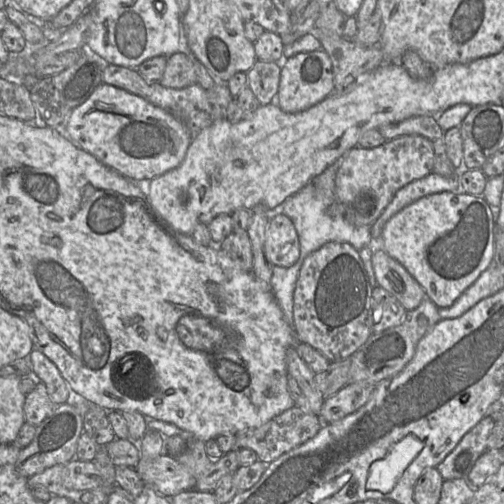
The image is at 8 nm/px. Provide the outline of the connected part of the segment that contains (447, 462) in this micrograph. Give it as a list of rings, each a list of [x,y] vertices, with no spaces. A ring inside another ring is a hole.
[[[482,418],[436,467],[444,480],[466,478],[477,459],[487,450],[487,439],[495,421]]]

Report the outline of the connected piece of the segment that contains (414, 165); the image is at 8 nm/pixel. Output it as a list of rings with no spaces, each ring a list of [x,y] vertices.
[[[402,135],[374,148],[356,146],[341,157],[335,177],[335,202],[346,205],[346,221],[356,226],[371,226],[399,189],[430,174],[433,166],[433,144],[421,135]]]

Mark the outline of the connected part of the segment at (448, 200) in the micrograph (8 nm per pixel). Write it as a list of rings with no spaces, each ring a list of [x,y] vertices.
[[[440,192],[409,204],[393,215],[381,234],[381,248],[400,262],[417,280],[438,308],[451,306],[470,287],[494,259],[495,218],[482,195]]]

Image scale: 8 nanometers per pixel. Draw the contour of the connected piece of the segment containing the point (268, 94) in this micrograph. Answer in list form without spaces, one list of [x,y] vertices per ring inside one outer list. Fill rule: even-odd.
[[[257,60],[247,72],[247,85],[259,101],[267,105],[275,101],[281,73],[281,62]]]

